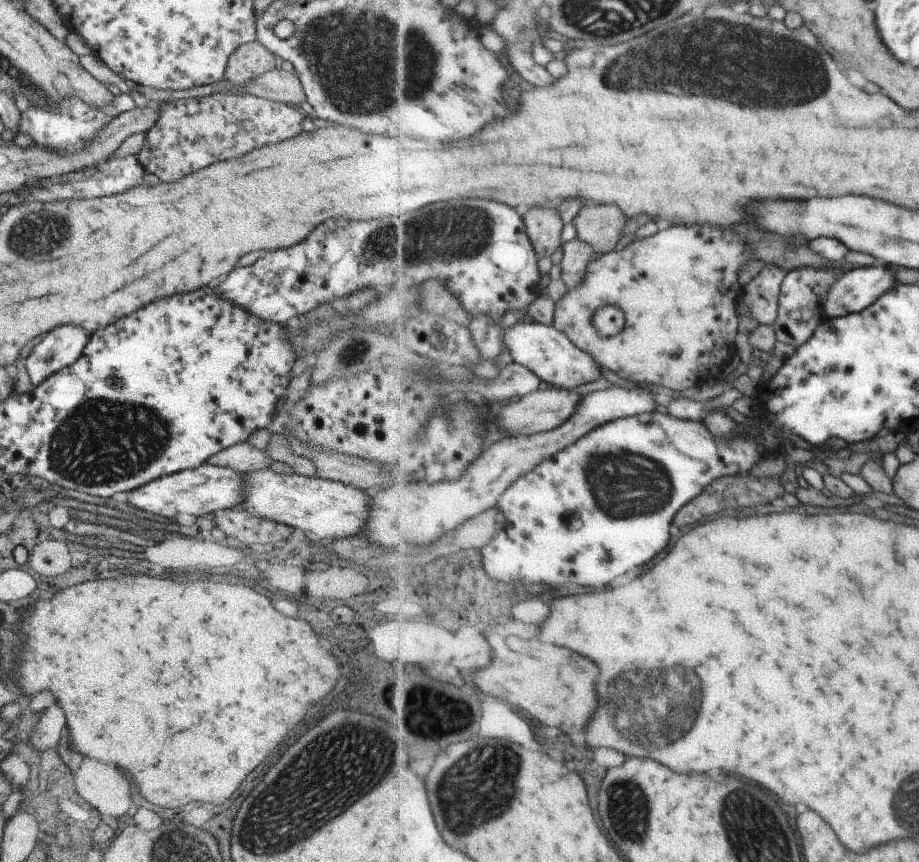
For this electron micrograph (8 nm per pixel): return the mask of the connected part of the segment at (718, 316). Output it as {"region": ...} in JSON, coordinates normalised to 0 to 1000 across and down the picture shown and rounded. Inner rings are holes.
{"region":[[[763,260],[761,262],[732,262],[732,265],[729,261],[721,265],[720,261],[719,267],[708,276],[690,278],[684,285],[676,290],[669,289],[668,291],[656,294],[651,300],[641,303],[634,327],[630,332],[617,336],[604,350],[605,361],[602,377],[606,383],[613,384],[632,406],[642,408],[661,432],[676,436],[676,439],[680,439],[680,441],[684,441],[690,445],[699,445],[699,448],[704,445],[704,448],[711,448],[711,450],[721,448],[728,450],[728,452],[734,452],[734,455],[737,452],[743,455],[743,452],[750,452],[752,448],[758,449],[774,439],[782,440],[786,428],[790,423],[793,425],[793,419],[800,412],[800,392],[802,392],[802,383],[804,383],[804,365],[801,360],[811,335],[811,331],[806,331],[806,327],[804,327],[804,318],[817,302],[819,302],[819,290],[813,288],[813,281],[811,281],[811,276],[806,271],[800,271],[795,267],[787,267],[787,265],[780,265],[780,262],[774,262],[774,260],[765,260],[765,262]],[[669,353],[674,353],[680,360],[682,381],[680,381],[678,387],[674,387],[670,391],[654,390],[645,378],[645,364],[655,355]]]}

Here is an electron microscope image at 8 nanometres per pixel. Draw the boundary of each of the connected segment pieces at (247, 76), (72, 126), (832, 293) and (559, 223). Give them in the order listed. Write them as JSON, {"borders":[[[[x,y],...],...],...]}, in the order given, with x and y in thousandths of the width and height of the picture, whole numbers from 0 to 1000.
{"borders":[[[[282,48],[260,52],[247,68],[244,90],[261,99],[299,79],[299,65]]],[[[135,108],[125,110],[119,122],[114,122],[108,128],[100,126],[81,113],[75,113],[63,122],[58,122],[55,118],[54,123],[47,129],[34,119],[28,130],[22,131],[22,153],[28,153],[36,161],[36,166],[50,173],[58,173],[66,179],[76,177],[85,175],[90,168],[102,161],[102,155],[112,147],[116,147],[120,139],[129,131],[145,125],[147,125],[145,116]]],[[[937,311],[916,320],[902,333],[900,346],[893,348],[896,362],[904,370],[939,362],[974,329],[972,316],[965,311]]],[[[578,241],[568,252],[585,299],[602,297],[602,292],[615,283],[610,281],[610,269],[615,260],[606,244]]]]}

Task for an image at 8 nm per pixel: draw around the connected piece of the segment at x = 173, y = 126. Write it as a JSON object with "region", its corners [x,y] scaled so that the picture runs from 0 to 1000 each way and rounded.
{"region":[[[234,108],[223,113],[177,117],[170,140],[157,157],[148,184],[156,198],[175,209],[195,209],[197,204],[234,190],[238,186],[258,183],[275,172],[292,168],[322,157],[325,143],[334,136],[325,126],[307,118],[272,109]]]}

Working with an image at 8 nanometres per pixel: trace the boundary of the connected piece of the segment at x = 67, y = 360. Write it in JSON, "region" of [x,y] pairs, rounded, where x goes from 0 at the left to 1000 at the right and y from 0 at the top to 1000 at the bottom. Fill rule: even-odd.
{"region":[[[62,378],[44,387],[45,394],[27,416],[28,432],[36,447],[82,420],[96,391],[86,378]]]}

